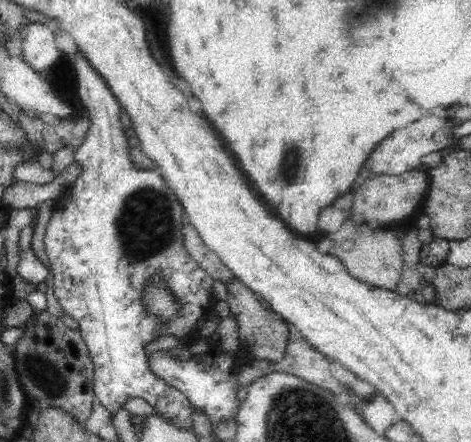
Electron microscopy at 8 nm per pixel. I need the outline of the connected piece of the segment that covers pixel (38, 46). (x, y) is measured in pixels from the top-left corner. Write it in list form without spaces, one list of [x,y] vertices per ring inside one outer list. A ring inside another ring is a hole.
[[[31,23],[21,29],[22,59],[35,71],[48,70],[53,63],[61,61],[63,53],[55,47],[55,33],[43,23]]]

